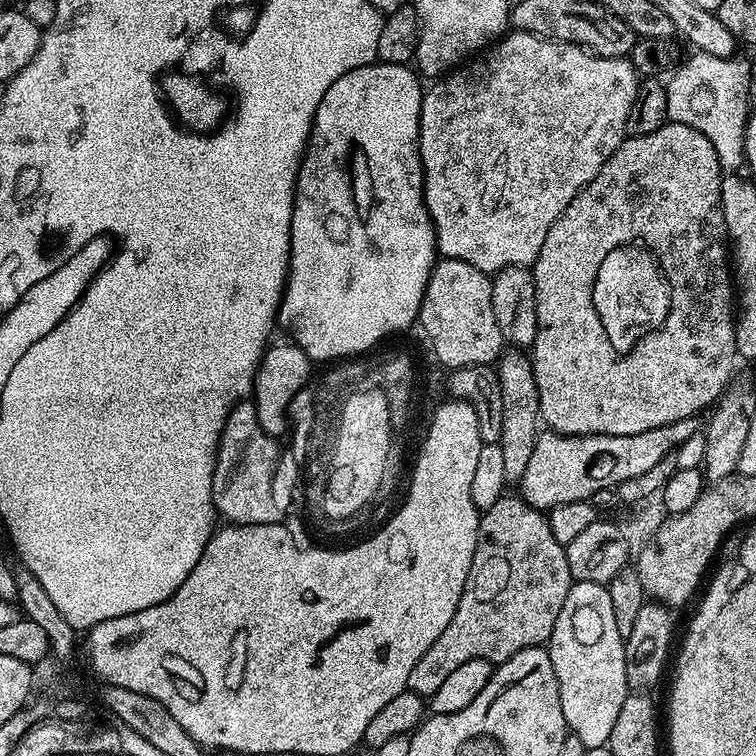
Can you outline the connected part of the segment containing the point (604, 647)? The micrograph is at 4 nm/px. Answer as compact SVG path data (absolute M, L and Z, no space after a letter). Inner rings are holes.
M575 581L567 592L554 630L551 631L551 638L546 645L555 677L558 678L563 716L569 729L582 740L587 749L607 745L618 713L630 692L626 682L624 634L617 618L614 617L616 600L611 594L613 595L611 589L605 584Z

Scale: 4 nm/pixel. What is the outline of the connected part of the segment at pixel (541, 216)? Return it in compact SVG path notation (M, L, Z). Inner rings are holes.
M512 30L479 58L449 71L433 84L436 85L424 92L424 101L420 107L420 161L424 171L424 201L436 231L437 253L449 260L473 264L478 271L485 274L495 274L504 267L535 264L538 250L542 250L542 242L546 242L546 234L550 234L552 223L559 218L562 210L566 210L566 206L570 206L574 197L595 178L598 170L602 170L602 166L626 138L627 118L631 114L631 106L636 100L638 89L636 67L632 65L631 59L620 54L597 56L595 52L589 52L578 44L567 44L564 40L549 40L547 36ZM564 144L568 144L568 152L572 155L568 164L564 164Z

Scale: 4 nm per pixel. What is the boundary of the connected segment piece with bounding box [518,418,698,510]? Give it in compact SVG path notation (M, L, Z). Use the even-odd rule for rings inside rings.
M682 418L666 426L654 426L654 430L642 430L642 434L611 436L561 436L558 432L544 430L537 435L534 454L526 472L518 481L519 495L534 508L551 510L554 506L579 500L591 501L592 495L603 488L613 488L650 470L662 458L675 453L680 444L698 432L697 421Z

